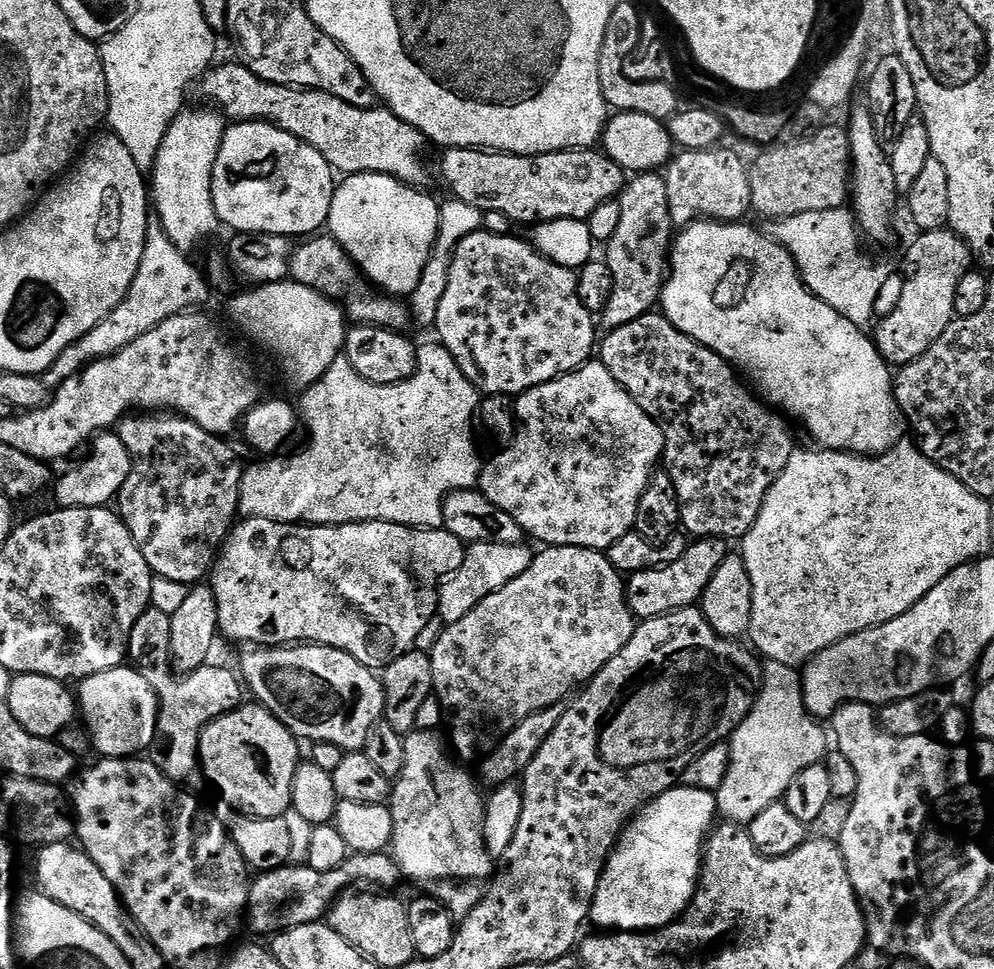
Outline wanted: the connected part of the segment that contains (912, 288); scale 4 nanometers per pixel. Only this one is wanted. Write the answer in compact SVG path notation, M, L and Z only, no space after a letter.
M939 228L933 232L920 232L917 237L904 256L904 285L900 288L900 297L897 298L896 305L885 316L883 313L875 325L877 328L874 331L874 343L881 358L889 366L903 366L922 358L922 354L926 354L926 350L930 350L930 346L934 346L934 342L938 342L942 334L946 334L952 321L957 319L954 300L958 294L959 283L974 268L972 252L957 232Z

